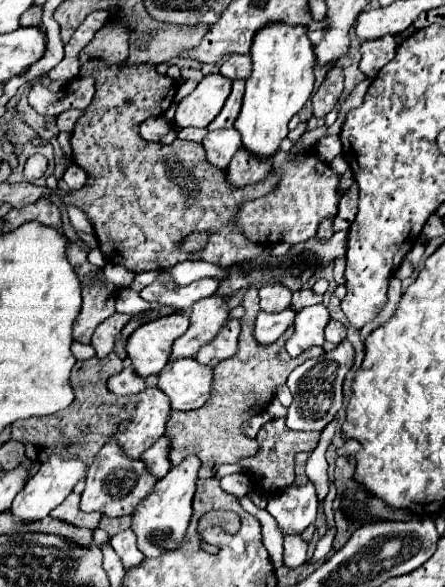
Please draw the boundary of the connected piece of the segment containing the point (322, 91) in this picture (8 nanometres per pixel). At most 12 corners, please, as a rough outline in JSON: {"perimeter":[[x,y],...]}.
{"perimeter":[[327,71],[311,97],[313,115],[325,117],[343,91],[343,71]]}

